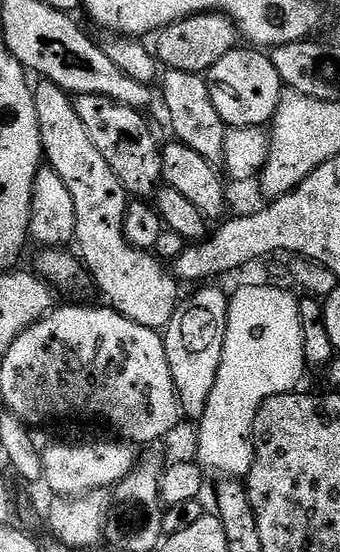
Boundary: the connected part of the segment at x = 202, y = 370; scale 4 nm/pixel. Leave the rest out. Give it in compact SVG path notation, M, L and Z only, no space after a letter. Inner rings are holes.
M208 284L197 289L200 291L189 298L187 295L177 306L170 324L162 331L170 376L174 376L176 395L180 398L180 413L185 419L199 420L206 412L206 404L210 400L210 392L214 392L218 368L222 364L229 295L212 286L215 285Z

